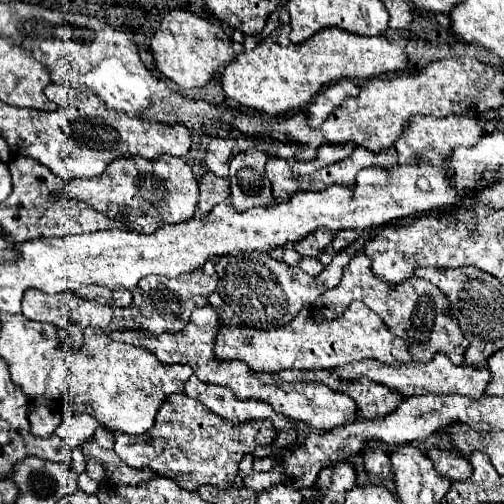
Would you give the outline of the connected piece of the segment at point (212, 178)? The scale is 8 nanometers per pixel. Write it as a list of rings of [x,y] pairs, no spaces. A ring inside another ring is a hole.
[[[208,172],[200,178],[198,188],[200,188],[200,202],[198,202],[200,214],[208,214],[216,204],[230,198],[228,178],[216,178],[216,174],[212,174],[212,172]]]

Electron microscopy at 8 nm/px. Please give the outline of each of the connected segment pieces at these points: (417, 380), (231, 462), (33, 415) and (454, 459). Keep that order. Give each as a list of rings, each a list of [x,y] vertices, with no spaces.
[[[436,354],[432,362],[428,364],[420,364],[420,362],[412,362],[412,364],[380,364],[374,360],[362,360],[362,362],[352,362],[344,368],[336,368],[336,372],[342,378],[356,378],[356,376],[366,376],[374,382],[380,382],[396,392],[402,392],[404,396],[420,396],[420,394],[462,394],[462,396],[470,396],[470,398],[482,398],[486,394],[486,386],[490,382],[490,374],[488,368],[470,368],[470,366],[456,366],[450,362],[450,358]]]
[[[172,394],[164,400],[156,414],[156,422],[148,434],[132,438],[132,434],[114,432],[114,452],[132,468],[148,468],[164,478],[174,478],[184,490],[198,490],[202,484],[226,490],[234,484],[242,456],[252,454],[258,446],[272,446],[276,430],[270,420],[252,420],[244,424],[224,422],[200,402],[186,394]]]
[[[32,404],[30,412],[28,412],[28,422],[30,422],[30,434],[48,438],[50,434],[54,434],[58,424],[62,422],[62,414],[50,410],[48,406]]]
[[[436,448],[428,450],[428,454],[430,454],[430,460],[434,462],[434,468],[440,474],[446,474],[448,478],[462,482],[472,476],[472,464],[468,460],[460,458],[458,454],[454,454],[450,450],[436,450]]]

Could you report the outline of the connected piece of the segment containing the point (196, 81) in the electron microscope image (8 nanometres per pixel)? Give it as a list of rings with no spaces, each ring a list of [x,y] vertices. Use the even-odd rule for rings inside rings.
[[[172,10],[166,14],[150,40],[150,48],[156,68],[184,90],[206,86],[214,74],[222,72],[234,58],[234,50],[224,28],[192,14],[190,10]]]

